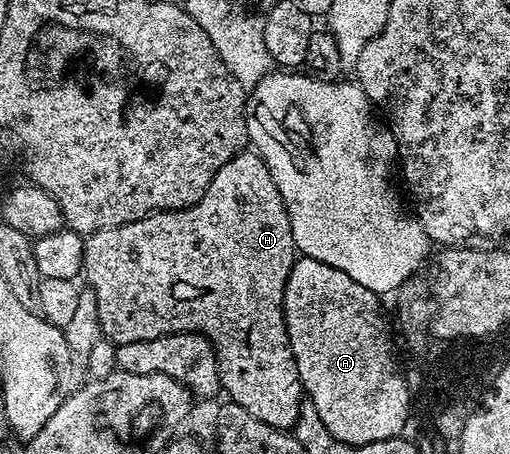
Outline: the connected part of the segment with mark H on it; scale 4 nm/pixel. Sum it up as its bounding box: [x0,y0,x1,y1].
[82,150,306,430]

